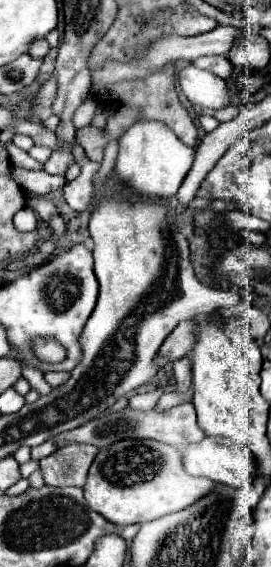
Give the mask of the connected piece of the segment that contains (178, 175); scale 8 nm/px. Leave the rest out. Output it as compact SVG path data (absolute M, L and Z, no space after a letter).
M136 122L118 140L120 152L116 160L116 176L130 184L136 192L148 196L174 196L178 186L186 178L190 166L194 164L196 150L186 146L164 122Z

